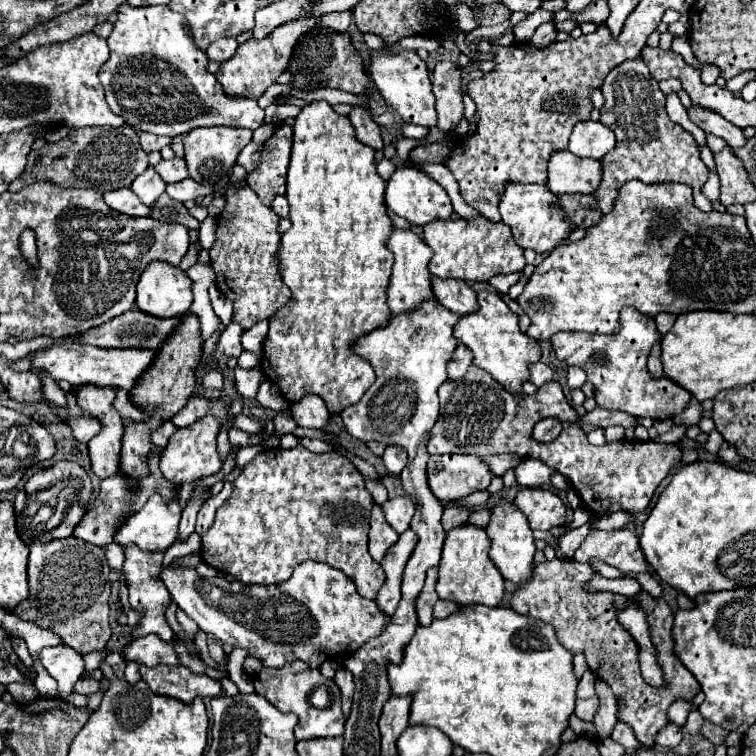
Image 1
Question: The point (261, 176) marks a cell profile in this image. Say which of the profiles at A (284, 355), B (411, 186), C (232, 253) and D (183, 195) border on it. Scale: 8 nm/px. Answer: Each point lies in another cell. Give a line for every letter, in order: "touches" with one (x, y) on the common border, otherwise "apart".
A: touches (289, 160)
B: apart
C: touches (257, 196)
D: apart

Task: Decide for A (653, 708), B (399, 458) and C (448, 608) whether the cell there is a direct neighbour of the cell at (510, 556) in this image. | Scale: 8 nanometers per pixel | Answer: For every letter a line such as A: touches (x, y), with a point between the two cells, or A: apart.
A: touches (528, 580)
B: apart
C: apart

